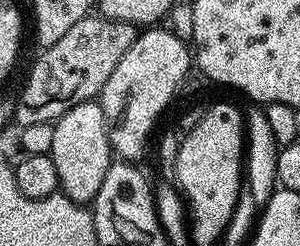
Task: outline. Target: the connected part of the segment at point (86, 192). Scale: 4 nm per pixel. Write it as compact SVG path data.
M99 101L78 104L56 119L51 155L54 168L58 168L58 180L63 194L72 202L90 204L94 201L100 194L102 180L108 178L108 171L114 162L108 125Z

